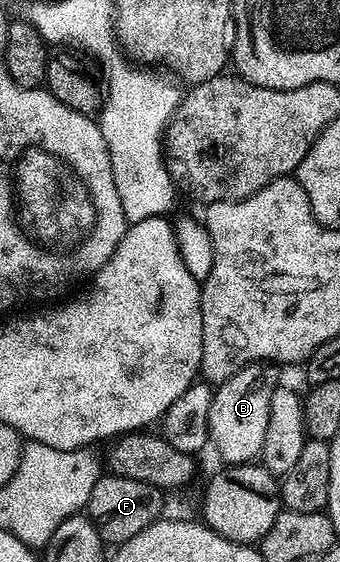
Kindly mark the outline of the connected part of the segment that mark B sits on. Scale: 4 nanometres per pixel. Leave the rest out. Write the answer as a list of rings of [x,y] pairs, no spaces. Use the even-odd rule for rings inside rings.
[[[272,363],[249,364],[243,370],[231,374],[222,384],[216,385],[209,411],[209,444],[225,459],[226,465],[248,464],[261,454],[263,438],[267,438],[267,418],[271,414],[271,394],[279,387],[278,369]]]

